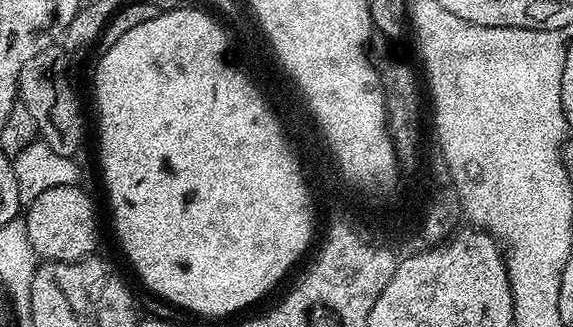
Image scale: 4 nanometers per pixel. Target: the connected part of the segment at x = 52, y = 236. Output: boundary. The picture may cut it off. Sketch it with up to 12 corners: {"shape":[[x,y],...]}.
{"shape":[[79,184],[50,187],[23,223],[37,258],[97,252],[96,205]]}

